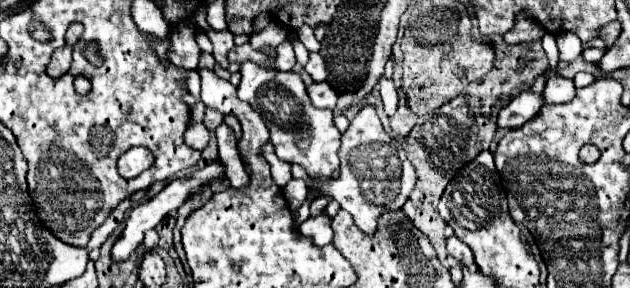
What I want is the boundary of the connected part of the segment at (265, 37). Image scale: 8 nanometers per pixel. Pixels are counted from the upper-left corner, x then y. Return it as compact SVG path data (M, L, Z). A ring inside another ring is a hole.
M272 20L262 32L258 32L258 34L252 34L252 38L250 38L250 44L254 46L254 48L264 48L264 46L278 46L284 38L286 38L286 34L288 34L288 30L286 30L286 26L284 24L278 24L276 20Z

